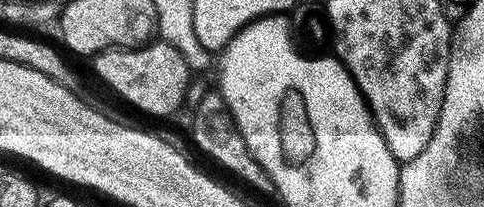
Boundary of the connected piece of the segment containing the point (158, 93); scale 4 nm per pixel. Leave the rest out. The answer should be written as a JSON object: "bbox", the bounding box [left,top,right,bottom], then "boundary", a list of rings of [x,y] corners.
{"bbox":[94,40,193,114],"boundary":[[[162,40],[133,50],[102,50],[94,55],[95,74],[131,106],[147,114],[171,114],[187,94],[187,81],[193,77],[182,53]]]}

